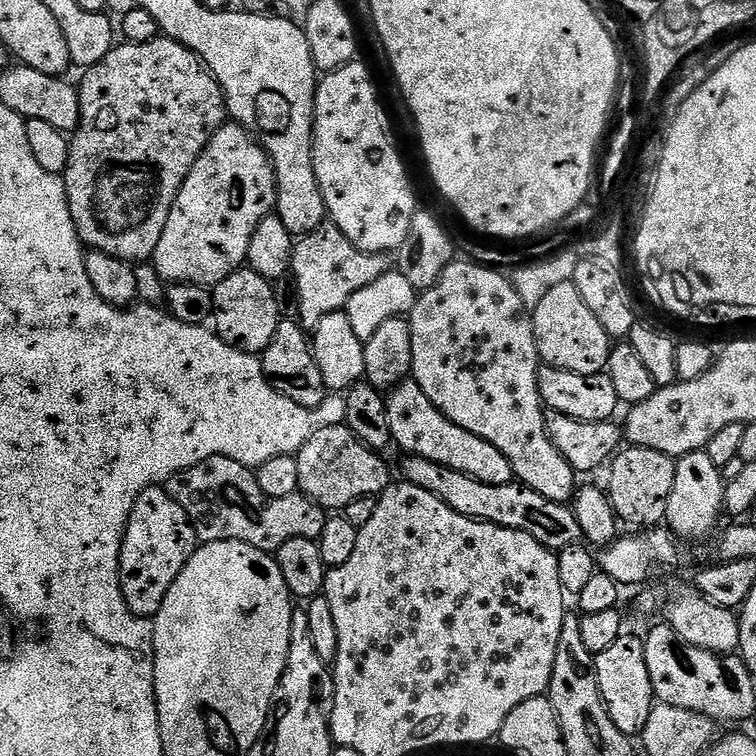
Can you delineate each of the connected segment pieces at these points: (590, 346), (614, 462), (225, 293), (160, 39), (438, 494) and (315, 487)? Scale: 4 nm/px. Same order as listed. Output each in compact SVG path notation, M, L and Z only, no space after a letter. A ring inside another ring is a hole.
M574 282L554 286L546 298L531 309L534 338L540 351L541 361L549 368L570 370L574 374L589 376L604 372L608 367L608 359L614 347L613 341L606 334L602 322L594 318L590 306L578 294L578 286Z
M624 446L612 457L607 472L606 491L616 511L617 520L625 525L633 524L636 530L652 530L648 528L664 520L670 490L674 490L676 460L673 457L658 450Z
M245 266L239 268L230 278L217 284L212 297L214 298L214 331L225 342L244 352L263 354L281 322L281 314L276 301L276 290L273 281L262 278L262 274L253 272Z
M163 34L146 43L117 43L110 50L110 54L102 58L102 62L87 69L81 76L84 77L78 80L80 126L71 137L68 169L64 171L62 177L70 206L70 218L74 218L74 226L80 235L80 243L85 249L110 254L119 260L128 261L133 266L151 261L154 250L158 246L158 238L162 238L162 230L166 230L166 218L170 218L170 210L178 198L184 179L190 174L194 162L198 162L198 158L204 152L204 147L214 138L216 131L226 123L224 91L220 89L220 83L212 76L205 64L191 50Z
M405 455L403 459L403 479L407 483L434 494L434 498L446 502L450 510L466 518L479 520L482 524L497 524L499 528L525 532L530 534L530 538L557 554L564 548L581 543L580 527L568 504L550 502L550 498L542 498L542 494L524 487L519 482L494 486L478 482L478 478L458 474L458 470L450 470L448 466L438 466L436 462L430 462L421 456Z
M347 425L322 427L300 448L297 455L301 493L328 512L340 512L360 497L384 492L392 482L384 458L358 442Z

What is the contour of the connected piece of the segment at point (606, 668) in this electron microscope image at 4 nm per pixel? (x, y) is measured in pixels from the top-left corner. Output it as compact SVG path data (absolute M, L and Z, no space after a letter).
M639 635L620 636L614 646L609 646L608 649L602 650L602 654L594 657L594 667L596 685L610 714L610 722L614 722L614 726L618 726L618 730L622 730L622 734L629 738L639 737L650 719L650 710L658 703L654 686L650 682L650 670L646 670L643 639Z

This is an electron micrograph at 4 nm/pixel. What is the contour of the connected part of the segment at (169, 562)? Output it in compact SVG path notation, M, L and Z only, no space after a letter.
M163 487L148 488L140 493L138 502L134 502L134 510L130 514L130 522L126 526L126 534L120 551L120 589L126 598L126 606L136 616L155 618L162 606L162 598L166 598L166 590L174 586L174 578L182 574L186 562L196 553L198 541L196 531L182 506L170 498Z

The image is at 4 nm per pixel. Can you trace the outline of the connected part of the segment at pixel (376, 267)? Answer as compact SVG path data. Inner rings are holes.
M331 222L324 223L309 236L299 237L292 249L290 273L298 294L299 323L305 329L314 330L328 314L344 311L350 298L354 298L362 286L378 282L378 278L390 271L388 260L387 255L379 252L358 250L358 246L354 246L354 242Z

